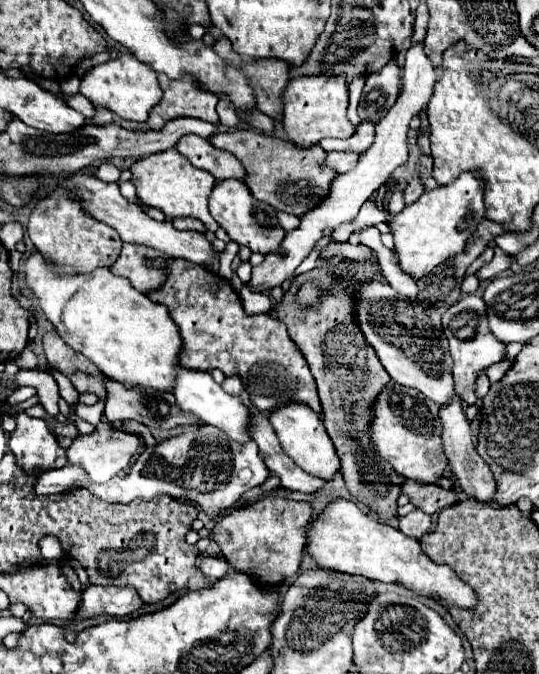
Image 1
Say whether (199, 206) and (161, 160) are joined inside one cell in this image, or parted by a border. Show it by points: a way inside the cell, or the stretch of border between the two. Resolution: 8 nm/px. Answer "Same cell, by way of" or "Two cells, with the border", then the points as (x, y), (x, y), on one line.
Same cell, by way of (165, 174)

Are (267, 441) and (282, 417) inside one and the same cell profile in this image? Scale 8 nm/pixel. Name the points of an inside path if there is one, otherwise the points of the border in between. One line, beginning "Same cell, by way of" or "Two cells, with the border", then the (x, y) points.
Two cells, with the border (268, 415), (269, 422), (275, 429), (283, 450), (307, 474), (326, 481)

